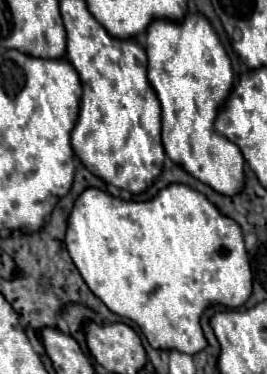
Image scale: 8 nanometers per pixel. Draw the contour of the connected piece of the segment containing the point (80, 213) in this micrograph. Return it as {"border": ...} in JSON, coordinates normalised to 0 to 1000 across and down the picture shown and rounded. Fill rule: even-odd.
{"border":[[[633,492],[625,503],[596,508],[588,524],[573,524],[566,535],[543,535],[543,540],[506,540],[506,535],[461,535],[461,529],[431,529],[416,524],[408,513],[386,513],[371,503],[326,503],[273,545],[273,561],[258,572],[258,588],[251,588],[251,631],[243,631],[243,652],[251,652],[251,674],[266,684],[266,695],[281,701],[288,722],[303,727],[318,759],[333,765],[333,775],[431,840],[461,845],[461,850],[483,850],[498,856],[528,888],[543,893],[543,904],[558,909],[558,920],[573,930],[603,930],[603,936],[670,936],[670,941],[693,941],[693,947],[730,947],[745,936],[760,936],[775,925],[768,904],[760,904],[760,888],[753,888],[753,872],[745,872],[745,850],[760,840],[760,829],[783,818],[783,813],[843,813],[858,824],[888,824],[903,813],[918,813],[918,802],[940,791],[940,711],[933,711],[933,690],[925,690],[925,668],[918,668],[918,652],[910,652],[910,620],[895,610],[888,594],[873,594],[858,578],[828,572],[813,561],[813,551],[798,551],[798,540],[783,540],[768,529],[768,519],[693,497],[693,492]]]}

